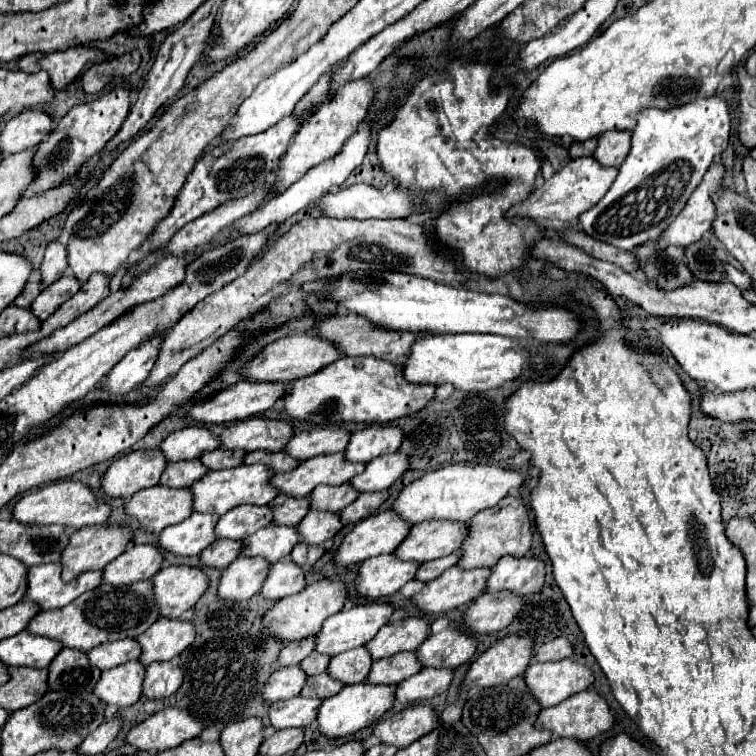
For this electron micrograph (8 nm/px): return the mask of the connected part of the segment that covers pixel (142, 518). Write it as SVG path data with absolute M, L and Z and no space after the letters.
M152 486L148 490L136 492L124 504L126 516L138 520L140 528L158 534L162 528L178 524L192 514L192 494L182 488Z

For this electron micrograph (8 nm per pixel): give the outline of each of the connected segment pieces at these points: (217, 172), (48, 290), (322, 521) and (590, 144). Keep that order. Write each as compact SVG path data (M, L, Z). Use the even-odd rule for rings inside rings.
M292 112L290 116L286 116L284 120L280 120L278 124L274 124L272 128L268 128L260 134L244 136L244 138L238 138L238 140L226 140L222 144L216 144L216 146L208 148L202 154L202 158L196 162L192 174L188 176L184 188L180 190L180 196L178 196L172 212L158 224L158 228L150 236L152 244L146 250L156 252L156 250L164 248L164 244L170 240L170 236L174 232L178 232L184 224L216 210L218 206L226 204L228 200L244 198L244 196L252 194L256 188L264 186L268 174L272 174L276 170L278 160L286 152L288 142L298 132L300 124L302 124L300 118Z
M62 276L54 284L42 288L40 296L32 302L34 316L40 316L40 320L46 320L52 316L62 302L66 302L70 296L74 296L80 290L80 282L76 276Z
M308 512L298 524L300 542L304 544L324 544L342 528L336 512Z
M590 138L588 142L572 142L570 146L570 156L578 158L578 156L592 156L596 150L598 138Z

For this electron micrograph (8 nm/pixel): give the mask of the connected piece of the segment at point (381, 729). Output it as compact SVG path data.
M416 704L380 720L374 726L374 736L380 740L380 744L406 748L420 736L428 734L428 730L432 730L436 724L438 714L428 704Z

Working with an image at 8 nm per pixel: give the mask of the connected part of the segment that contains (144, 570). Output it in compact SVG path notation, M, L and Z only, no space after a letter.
M130 546L116 560L104 566L102 582L110 586L124 586L138 580L148 580L160 570L162 560L164 556L156 546Z

